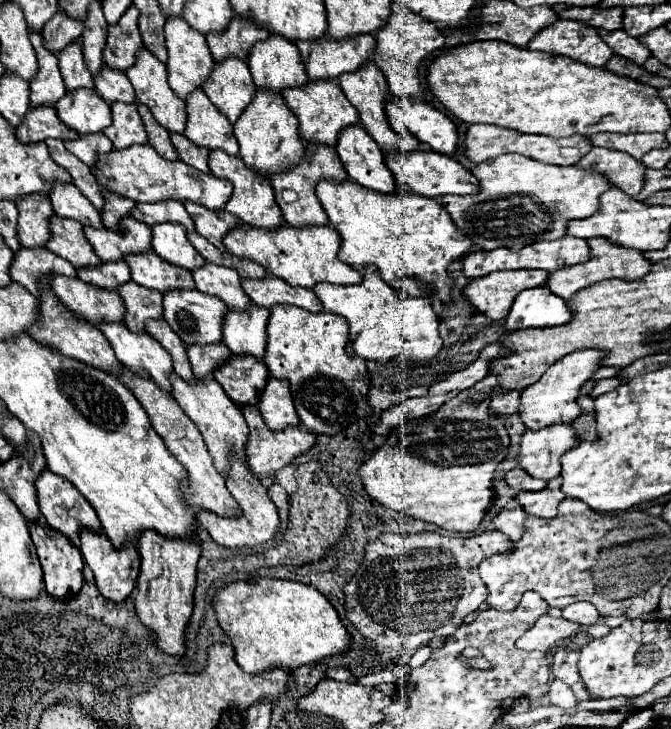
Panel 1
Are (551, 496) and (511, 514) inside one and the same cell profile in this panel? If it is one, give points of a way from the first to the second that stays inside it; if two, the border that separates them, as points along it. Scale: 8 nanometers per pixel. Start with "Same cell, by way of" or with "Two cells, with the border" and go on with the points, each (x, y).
Two cells, with the border (515, 498), (518, 499), (520, 505), (524, 507), (524, 511), (526, 511), (526, 513), (529, 516)

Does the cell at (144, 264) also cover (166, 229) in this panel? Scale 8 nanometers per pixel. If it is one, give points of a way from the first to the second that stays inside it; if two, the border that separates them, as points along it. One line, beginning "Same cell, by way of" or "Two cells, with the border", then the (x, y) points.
Two cells, with the border (153, 250), (164, 261), (192, 272)

